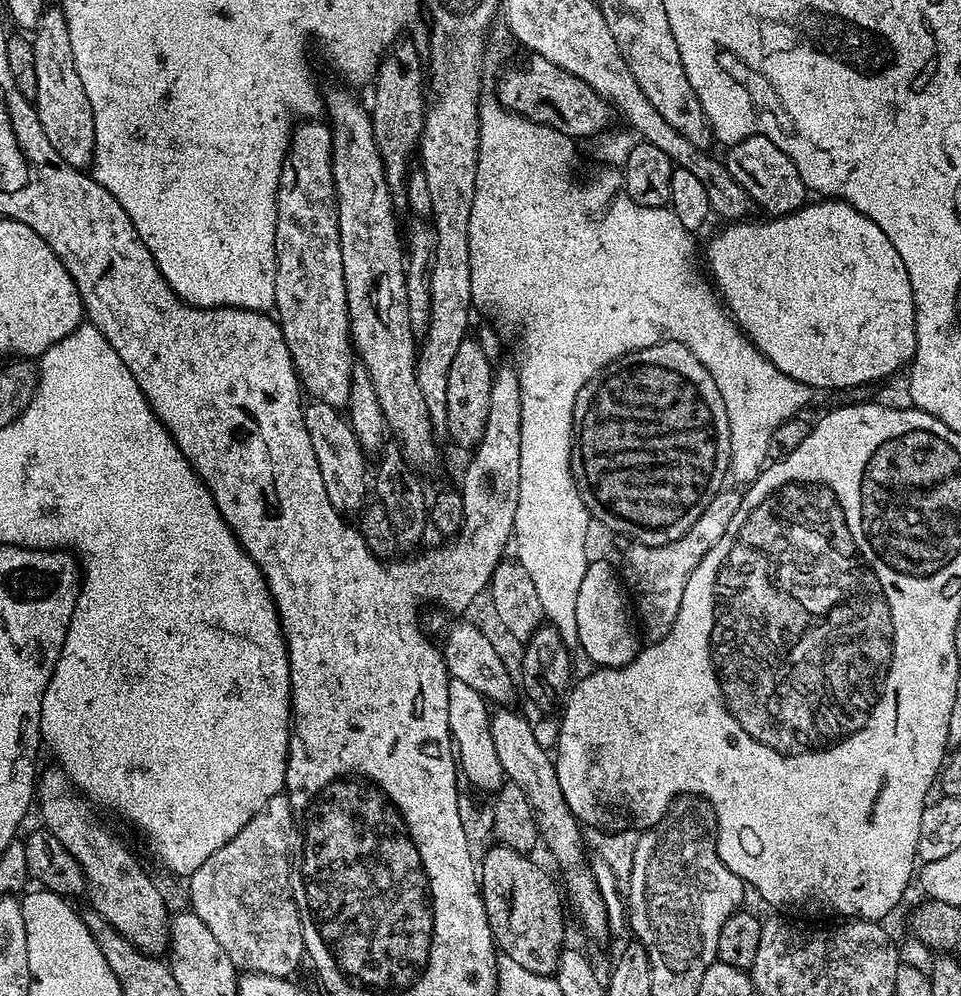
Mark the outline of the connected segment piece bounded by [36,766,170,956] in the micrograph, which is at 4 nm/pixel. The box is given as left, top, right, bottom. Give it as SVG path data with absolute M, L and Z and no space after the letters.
M51 767L45 772L43 769L36 781L40 820L44 823L41 825L54 834L54 838L74 854L74 862L82 866L86 878L86 900L92 903L89 904L91 911L102 914L109 926L118 930L118 934L122 934L122 938L129 940L138 951L160 956L168 947L170 911L159 886L148 877L147 870L136 861L135 854L96 821L95 814L88 809L89 801L74 791L63 767Z

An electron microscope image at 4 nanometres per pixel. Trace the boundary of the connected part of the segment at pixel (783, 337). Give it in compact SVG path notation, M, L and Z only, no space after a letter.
M816 198L816 201L805 203L803 208L794 210L785 216L775 218L764 218L768 220L760 221L757 218L749 219L747 222L732 222L713 238L708 244L708 268L712 271L710 276L711 283L714 285L715 291L722 297L722 303L728 310L729 317L736 321L736 325L740 327L740 331L752 341L752 345L764 355L770 362L774 362L774 366L778 366L778 370L782 370L782 374L786 374L790 378L794 378L803 384L809 384L814 390L820 388L858 388L862 384L872 384L875 380L884 380L887 376L892 376L900 367L911 365L916 355L916 307L914 306L914 294L910 286L910 278L906 274L906 266L902 262L902 257L899 256L898 250L894 250L894 246L890 243L890 238L886 238L886 234L882 234L882 230L874 221L866 214L862 214L858 210L854 210L852 204L846 203L845 200L835 198Z

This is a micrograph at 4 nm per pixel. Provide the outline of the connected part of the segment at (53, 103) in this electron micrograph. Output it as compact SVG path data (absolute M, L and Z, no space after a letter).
M49 7L43 12L30 39L34 50L34 66L38 69L38 90L34 101L38 122L42 122L42 130L46 138L50 138L50 146L54 146L54 150L58 150L58 154L62 154L62 158L70 162L70 166L87 169L94 154L94 112L90 110L90 98L86 98L86 86L82 86L78 66L74 66L74 49L70 46L70 30L66 30L63 11L59 7Z

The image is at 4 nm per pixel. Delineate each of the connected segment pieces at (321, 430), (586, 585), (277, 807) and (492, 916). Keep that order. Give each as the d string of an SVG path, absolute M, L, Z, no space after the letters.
M312 400L304 404L304 421L306 434L310 434L310 446L314 446L314 458L318 458L318 471L322 474L322 482L326 482L326 498L330 498L330 506L342 514L359 513L370 496L370 468L364 465L366 453L360 447L352 425L342 415L341 409L331 408L326 402Z
M593 559L586 574L582 574L582 586L578 586L576 617L579 651L584 651L593 660L593 665L621 668L640 653L642 641L636 637L638 628L630 611L630 600L617 565L615 568L610 561Z
M281 794L270 798L270 802L266 802L266 806L262 806L262 810L258 810L258 814L254 814L254 818L250 818L250 822L246 822L246 826L242 826L242 830L238 830L238 834L234 834L234 838L230 838L230 842L226 842L226 846L222 846L222 850L214 850L214 854L210 854L210 858L206 858L206 862L202 862L202 866L198 866L198 870L194 870L194 874L187 877L186 880L188 896L192 899L191 911L196 912L198 918L202 918L202 922L206 922L206 926L210 926L210 934L214 934L214 938L218 938L222 950L226 950L226 954L230 954L237 969L244 972L266 974L283 980L295 977L294 974L299 970L300 963L305 963L306 960L302 926L300 925L301 912L296 908L294 892L290 884L288 888L288 855L292 852L292 828L294 832L294 817L288 805L287 795Z
M499 842L493 843L493 848L489 850L488 853L484 856L484 861L481 859L478 864L478 879L480 881L480 895L484 898L484 909L486 910L486 918L488 919L488 925L492 931L492 938L496 942L497 949L503 955L509 956L514 959L515 962L518 962L523 969L532 970L534 974L552 976L555 973L556 967L558 966L558 958L560 953L564 951L566 947L566 941L564 941L564 904L565 901L562 899L561 889L558 887L556 889L556 884L554 881L548 877L548 872L544 868L539 868L531 859L531 855L519 852L514 850L510 846L501 844Z

